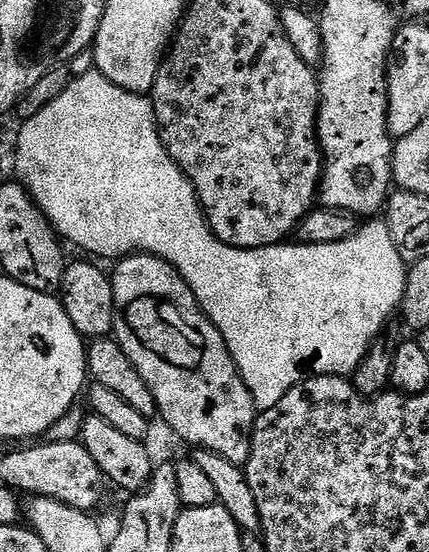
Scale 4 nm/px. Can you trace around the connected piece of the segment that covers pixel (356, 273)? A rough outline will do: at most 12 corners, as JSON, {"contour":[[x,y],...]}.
{"contour":[[93,70],[23,121],[69,245],[170,262],[257,409],[347,377],[408,268],[213,234],[147,95]]}

